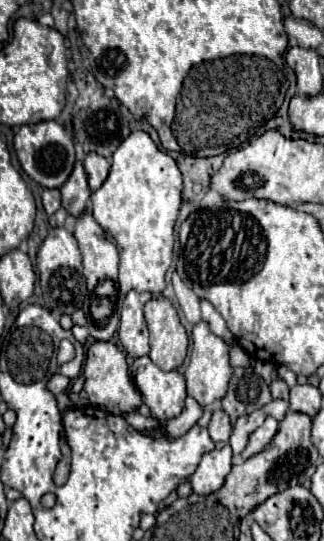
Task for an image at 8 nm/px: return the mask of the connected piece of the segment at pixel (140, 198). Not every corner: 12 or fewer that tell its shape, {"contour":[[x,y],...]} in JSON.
{"contour":[[143,130],[91,194],[119,298],[161,294],[181,172]]}

